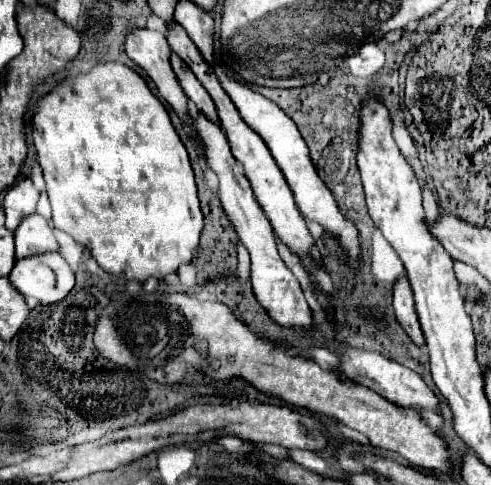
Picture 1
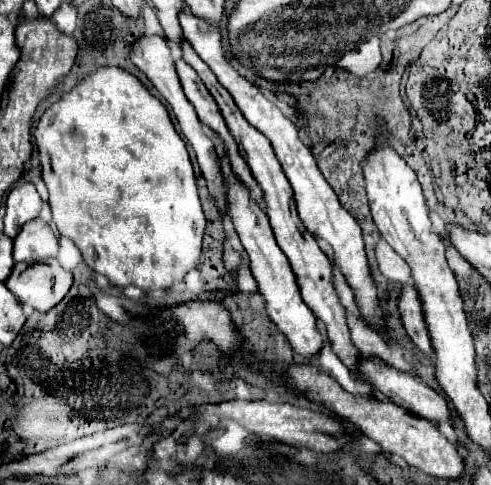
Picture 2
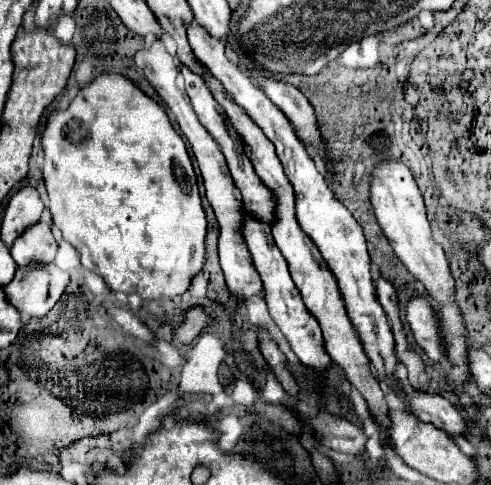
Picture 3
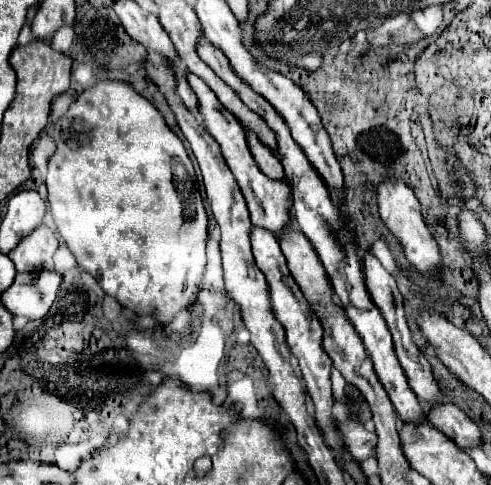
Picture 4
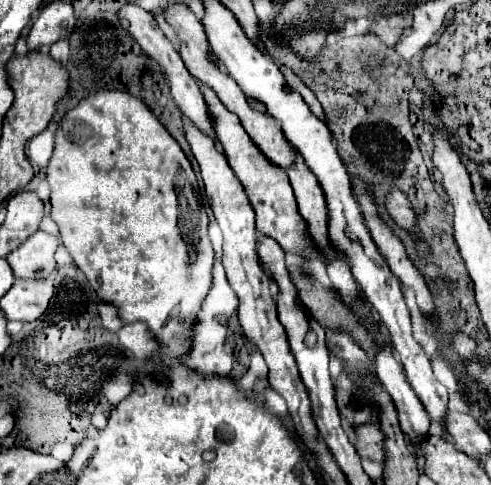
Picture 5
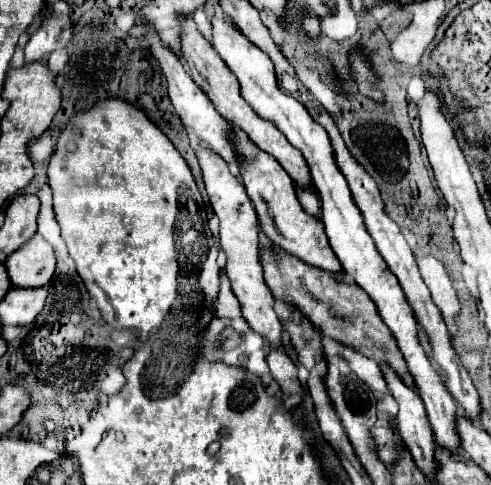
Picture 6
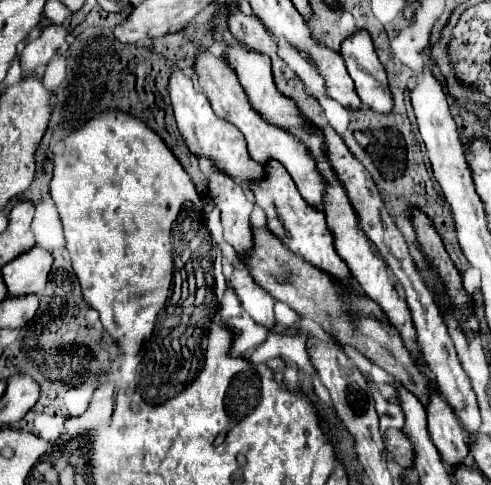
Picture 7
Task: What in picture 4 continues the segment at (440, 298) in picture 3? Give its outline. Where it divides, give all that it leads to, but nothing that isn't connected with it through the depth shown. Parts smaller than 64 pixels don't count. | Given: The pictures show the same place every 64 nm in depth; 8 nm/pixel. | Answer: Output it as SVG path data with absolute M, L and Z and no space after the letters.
M382 180L378 186L378 206L380 206L380 216L386 222L386 226L390 228L390 232L400 240L400 244L404 246L404 254L406 258L420 270L426 274L434 274L440 266L440 250L436 240L430 236L430 230L420 214L420 204L418 198L414 196L412 188L408 184L404 184L402 180Z

